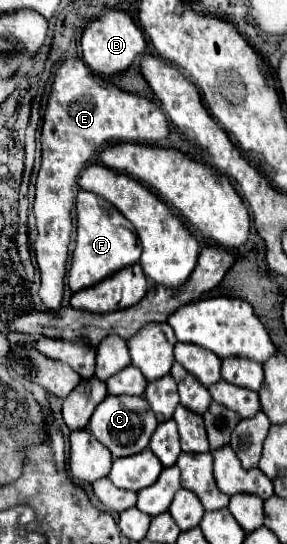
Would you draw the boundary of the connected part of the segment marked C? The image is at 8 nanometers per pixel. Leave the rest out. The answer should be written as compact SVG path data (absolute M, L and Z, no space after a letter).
M107 395L95 409L87 429L97 437L97 441L101 441L111 455L117 457L129 457L135 453L141 453L143 449L147 449L149 439L153 435L157 427L157 419L151 413L151 407L147 405L145 397L131 397L131 395Z

